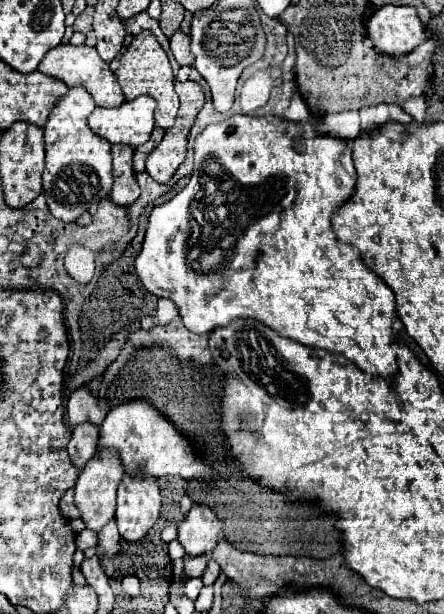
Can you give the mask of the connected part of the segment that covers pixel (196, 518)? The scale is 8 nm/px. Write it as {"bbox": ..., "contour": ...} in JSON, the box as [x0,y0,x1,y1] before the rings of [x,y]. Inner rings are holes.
{"bbox":[177,505,221,557],"contour":[[[193,505],[189,515],[179,525],[177,541],[191,557],[209,555],[217,545],[219,531],[221,531],[221,521],[211,509],[205,505]]]}

